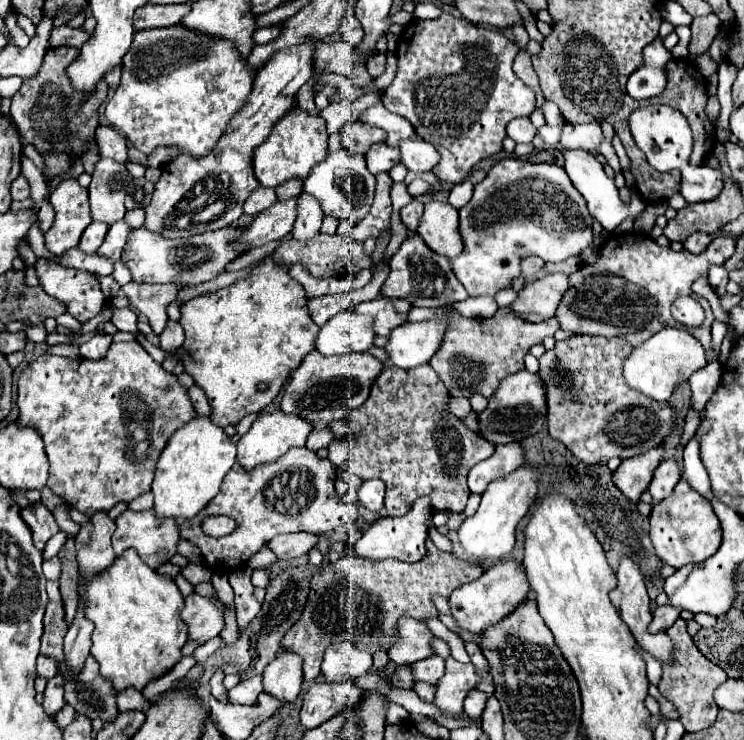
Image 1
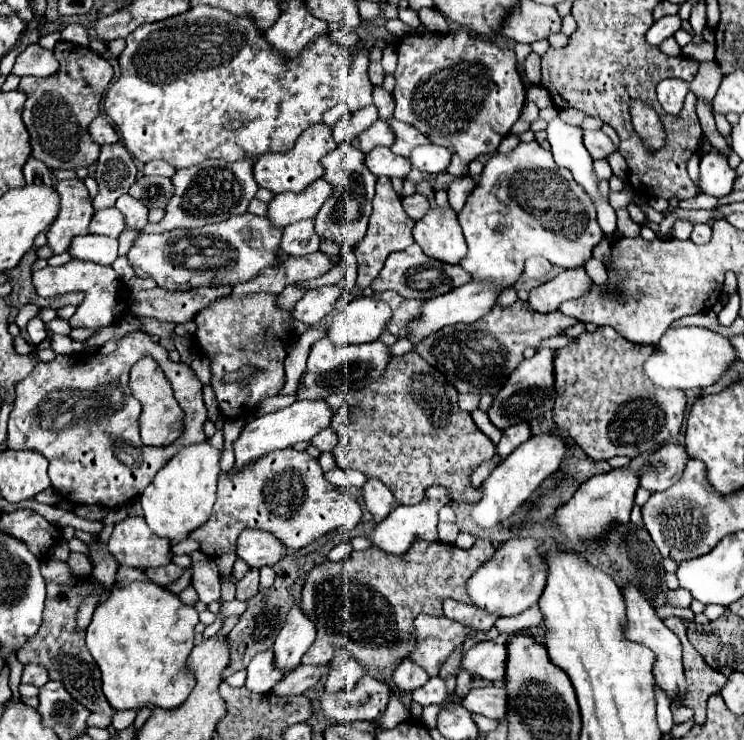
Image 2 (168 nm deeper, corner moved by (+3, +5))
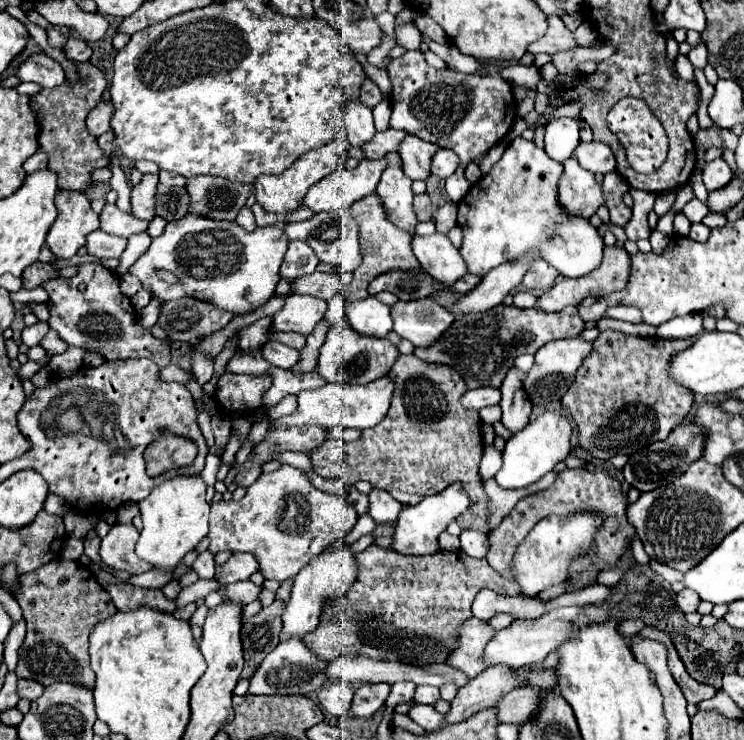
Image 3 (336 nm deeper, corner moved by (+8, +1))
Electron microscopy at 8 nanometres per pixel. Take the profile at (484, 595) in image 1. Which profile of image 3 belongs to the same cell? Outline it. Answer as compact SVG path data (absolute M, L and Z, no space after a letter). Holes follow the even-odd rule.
M572 513L568 517L550 515L536 523L536 527L526 535L524 543L518 547L512 563L514 581L520 583L524 595L536 595L546 587L564 583L568 577L570 563L594 543L594 531L602 525L600 517L594 513Z

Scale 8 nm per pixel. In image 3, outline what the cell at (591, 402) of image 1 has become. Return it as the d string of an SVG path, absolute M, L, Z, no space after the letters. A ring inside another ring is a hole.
M606 329L594 341L594 351L584 359L582 367L576 373L574 385L562 397L564 411L576 421L578 425L578 439L580 445L596 459L610 459L616 453L632 455L638 449L654 443L664 441L668 433L684 421L690 413L694 403L694 393L676 385L668 373L668 361L672 353L680 349L688 349L688 345L696 341L696 337L688 339L660 339L660 337L632 337L620 331Z

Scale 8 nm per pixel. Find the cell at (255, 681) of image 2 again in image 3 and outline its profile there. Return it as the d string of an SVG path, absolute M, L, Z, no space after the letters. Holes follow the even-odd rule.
M288 639L282 641L268 657L262 661L262 665L256 669L254 677L250 679L250 691L252 695L312 695L320 691L328 683L328 661L320 661L312 649L308 649L300 639Z

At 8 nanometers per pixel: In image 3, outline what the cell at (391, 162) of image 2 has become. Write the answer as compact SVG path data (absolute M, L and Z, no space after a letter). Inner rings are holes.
M388 153L386 161L388 161L388 167L384 169L380 177L376 195L380 197L380 203L384 205L386 219L398 229L406 231L410 237L414 237L418 219L412 207L412 199L414 199L412 179L404 175L398 153Z

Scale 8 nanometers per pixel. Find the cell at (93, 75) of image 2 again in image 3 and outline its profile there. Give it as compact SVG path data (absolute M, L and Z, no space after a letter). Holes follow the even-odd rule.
M76 63L76 67L80 73L80 81L76 85L64 81L64 85L60 87L42 89L40 95L32 97L32 109L38 111L38 121L40 121L40 151L48 153L50 159L48 169L58 173L58 187L82 193L94 185L92 171L108 165L108 157L104 157L104 151L98 147L96 137L92 137L86 127L88 113L102 99L106 79L104 73L92 63ZM62 115L68 115L68 123L60 121Z

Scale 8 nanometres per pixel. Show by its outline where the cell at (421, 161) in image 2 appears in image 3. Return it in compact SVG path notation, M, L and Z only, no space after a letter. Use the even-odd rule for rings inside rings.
M440 149L432 159L432 175L438 175L440 179L450 177L458 169L458 165L460 165L458 161L460 159L456 157L456 153L452 153L448 149Z

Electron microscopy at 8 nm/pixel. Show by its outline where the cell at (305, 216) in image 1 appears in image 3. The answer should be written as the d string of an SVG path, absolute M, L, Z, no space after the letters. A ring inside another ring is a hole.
M290 241L284 263L280 267L280 273L284 279L292 281L296 277L304 277L308 273L314 273L316 265L318 265L318 257L304 241Z

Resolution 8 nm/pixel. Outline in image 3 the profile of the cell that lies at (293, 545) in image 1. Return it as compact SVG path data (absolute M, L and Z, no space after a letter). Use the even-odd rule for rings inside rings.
M234 553L226 563L216 565L214 579L220 585L226 587L230 583L248 579L256 571L258 571L258 561L254 559L254 555L250 555L250 553Z

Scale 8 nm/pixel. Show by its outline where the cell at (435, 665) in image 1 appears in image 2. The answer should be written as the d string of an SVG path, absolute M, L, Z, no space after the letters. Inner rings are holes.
M409 659L401 661L401 665L393 673L393 683L401 691L413 691L413 689L425 685L427 681L429 681L429 673L425 673L425 669L421 669L417 663L413 663Z

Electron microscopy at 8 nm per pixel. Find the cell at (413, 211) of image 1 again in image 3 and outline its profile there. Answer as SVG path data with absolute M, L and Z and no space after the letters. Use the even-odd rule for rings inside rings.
M426 193L414 197L414 209L416 209L418 221L432 221L432 213L434 213L434 209L432 209L430 197L428 197Z

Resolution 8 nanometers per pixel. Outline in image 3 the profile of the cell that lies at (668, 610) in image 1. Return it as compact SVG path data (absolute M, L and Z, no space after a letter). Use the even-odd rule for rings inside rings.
M684 589L684 591L678 593L676 603L678 603L678 607L680 607L684 613L694 613L694 611L698 611L700 597L698 597L698 593L692 591L692 589Z

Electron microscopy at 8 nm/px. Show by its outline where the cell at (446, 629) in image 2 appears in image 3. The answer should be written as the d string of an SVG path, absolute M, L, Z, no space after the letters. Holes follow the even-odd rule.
M476 617L460 625L458 631L460 631L460 645L448 657L448 665L464 671L472 679L490 667L484 665L480 657L484 655L484 645L488 645L488 641L496 635L496 631L488 625L488 621L480 621Z

